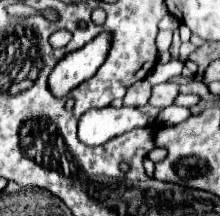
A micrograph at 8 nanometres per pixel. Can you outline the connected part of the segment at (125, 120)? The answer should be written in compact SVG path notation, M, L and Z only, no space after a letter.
M92 108L78 122L78 138L88 146L100 146L118 134L134 128L144 128L154 122L152 116L144 114L140 108Z

